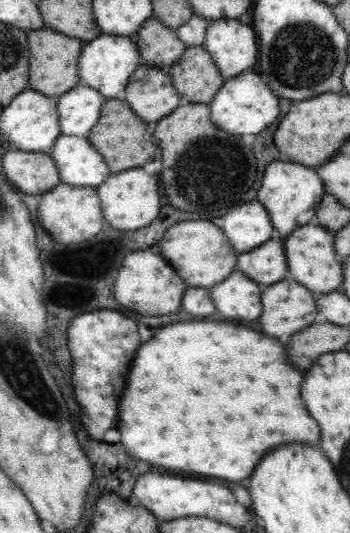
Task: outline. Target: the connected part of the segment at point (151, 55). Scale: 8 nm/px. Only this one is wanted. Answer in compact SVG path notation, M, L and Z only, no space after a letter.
M154 16L146 18L133 39L139 55L146 60L146 64L166 73L186 48L174 35L173 30L166 28Z

